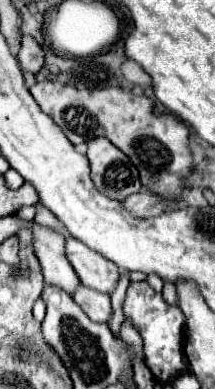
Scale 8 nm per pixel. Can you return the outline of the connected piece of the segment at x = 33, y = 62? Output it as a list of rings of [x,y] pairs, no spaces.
[[[22,37],[22,47],[18,53],[20,67],[32,75],[36,75],[42,69],[44,63],[44,51],[32,37]]]

